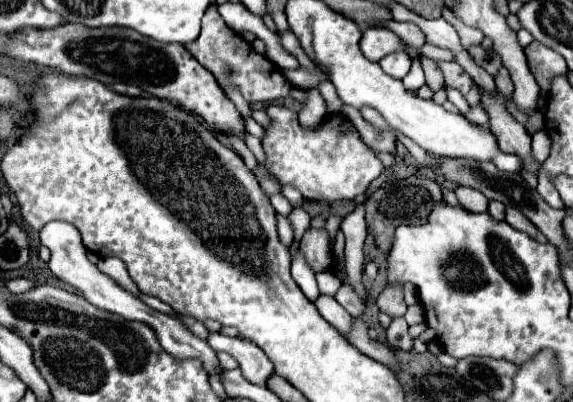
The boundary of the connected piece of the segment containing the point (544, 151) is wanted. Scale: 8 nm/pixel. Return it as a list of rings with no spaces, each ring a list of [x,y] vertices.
[[[540,130],[540,134],[532,136],[532,158],[534,162],[544,162],[550,154],[550,138],[544,130]]]

